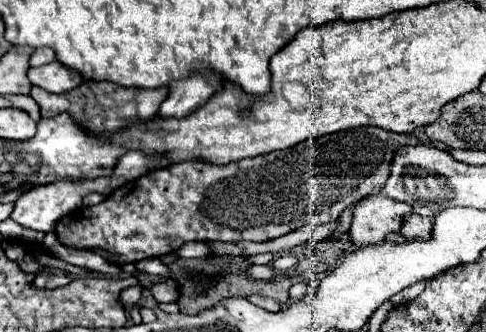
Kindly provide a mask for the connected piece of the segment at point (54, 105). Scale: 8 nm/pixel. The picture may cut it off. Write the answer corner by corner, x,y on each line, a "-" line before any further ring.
85,81
79,87
65,93
49,93
41,87
33,87
29,95
37,101
43,117
55,117
67,111
69,115
73,115
73,119
77,119
77,123
89,127
89,131
97,131
97,135
105,133
111,135
113,131
117,133
125,131
129,123
139,123
153,117
159,111
159,105
167,97
167,93
169,93
167,87
137,89
137,87
121,87
111,81

